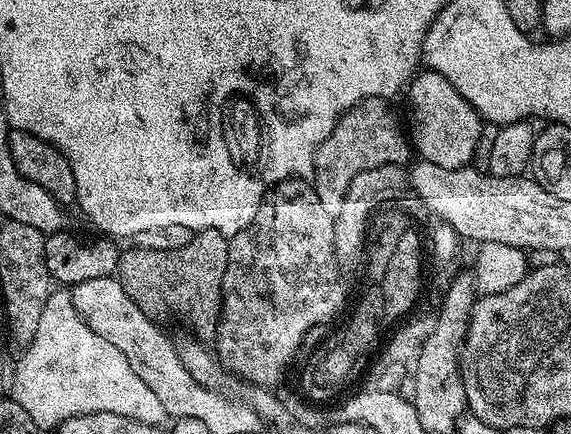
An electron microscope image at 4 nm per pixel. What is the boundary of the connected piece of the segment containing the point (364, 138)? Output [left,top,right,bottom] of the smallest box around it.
[311,99,413,217]

